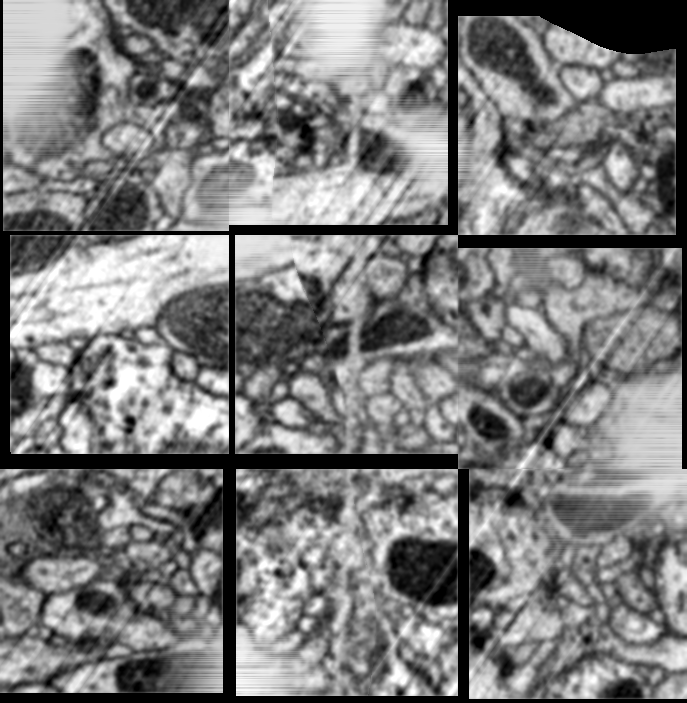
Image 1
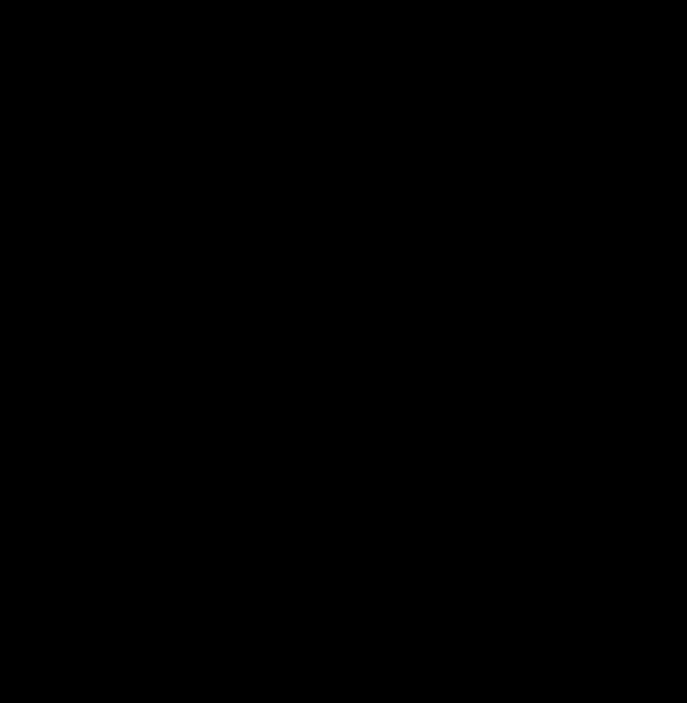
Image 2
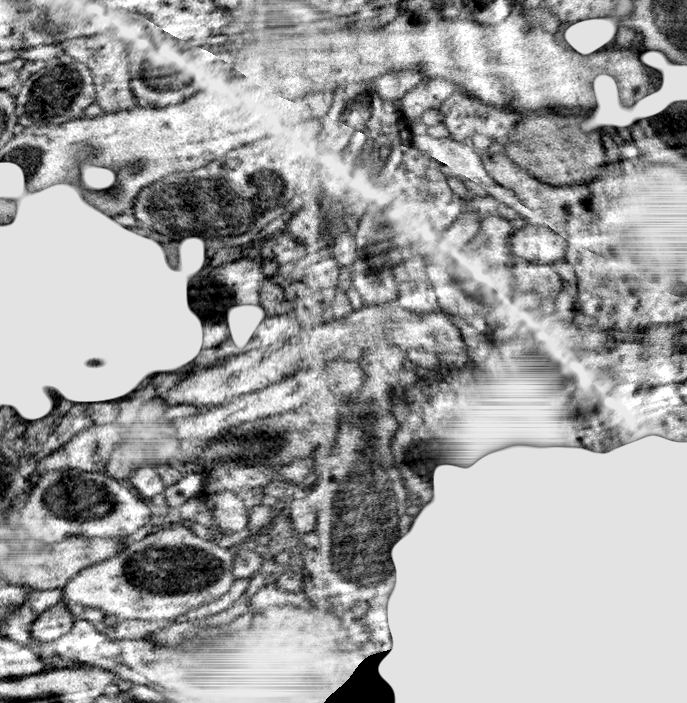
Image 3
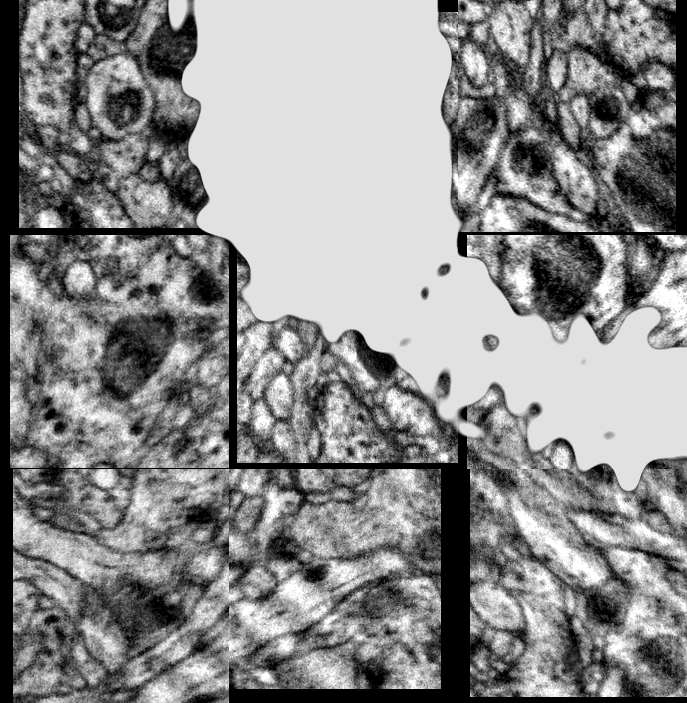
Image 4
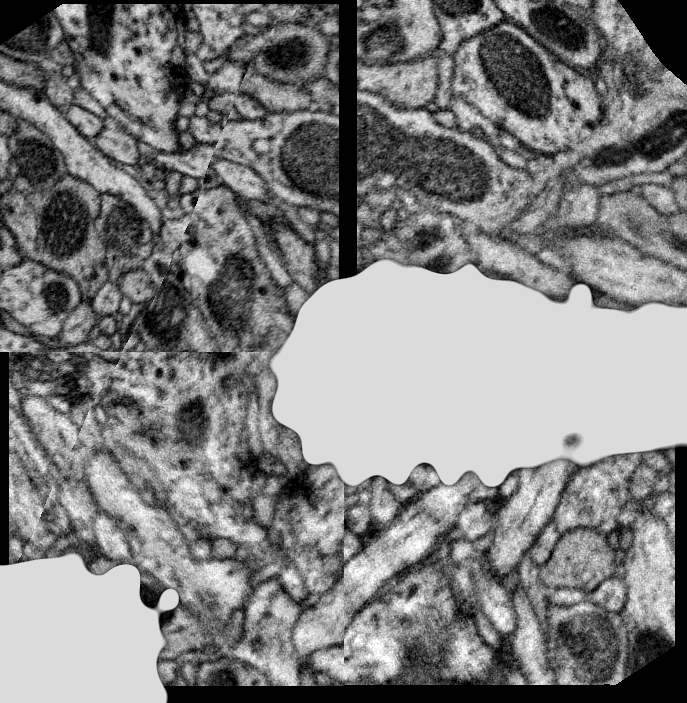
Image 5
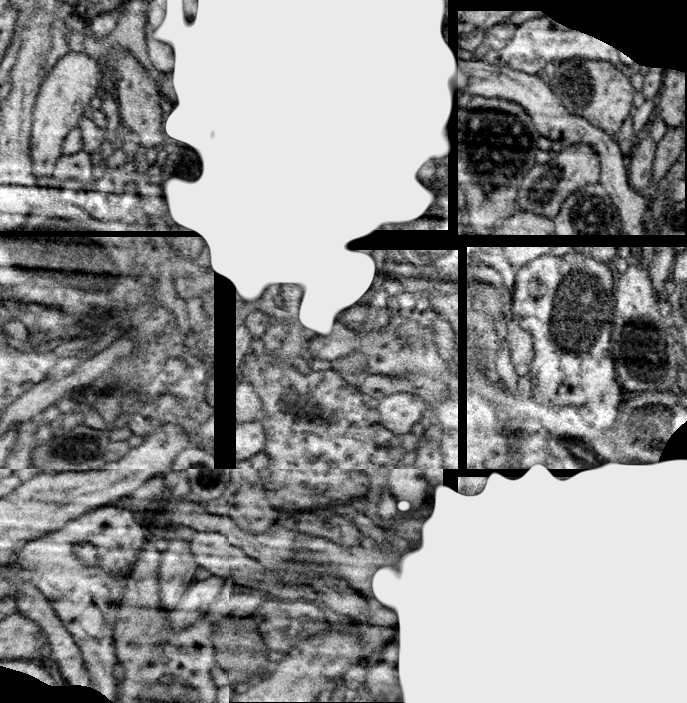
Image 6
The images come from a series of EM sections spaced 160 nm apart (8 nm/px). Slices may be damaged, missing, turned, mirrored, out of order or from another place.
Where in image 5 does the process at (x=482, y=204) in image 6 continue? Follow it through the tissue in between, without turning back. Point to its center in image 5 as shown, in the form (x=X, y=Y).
(x=292, y=54)

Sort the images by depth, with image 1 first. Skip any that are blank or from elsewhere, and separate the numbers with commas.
1, 3, 6, 5, 4

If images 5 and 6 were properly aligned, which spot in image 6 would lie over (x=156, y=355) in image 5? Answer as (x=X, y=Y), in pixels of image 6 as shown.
(x=140, y=187)

